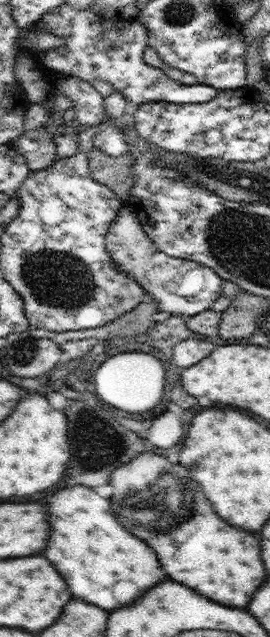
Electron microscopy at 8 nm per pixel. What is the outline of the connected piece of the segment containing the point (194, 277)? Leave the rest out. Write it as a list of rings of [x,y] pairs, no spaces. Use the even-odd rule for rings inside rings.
[[[123,206],[105,236],[106,249],[117,267],[140,283],[162,312],[189,318],[211,308],[223,295],[223,282],[218,273],[193,260],[176,258],[156,248],[130,207]]]

